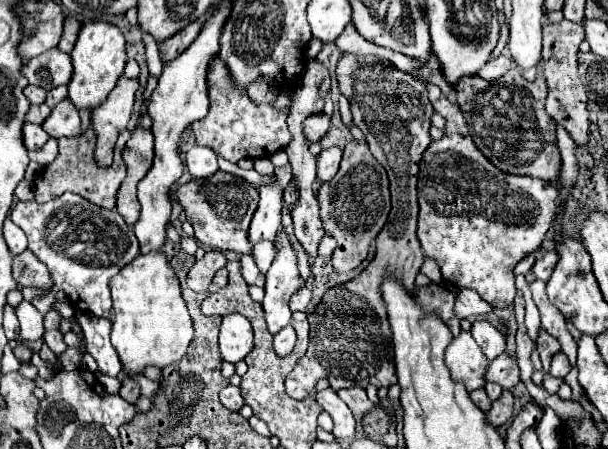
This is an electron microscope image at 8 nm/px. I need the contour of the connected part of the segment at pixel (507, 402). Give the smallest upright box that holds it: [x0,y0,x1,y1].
[486,390,514,428]

